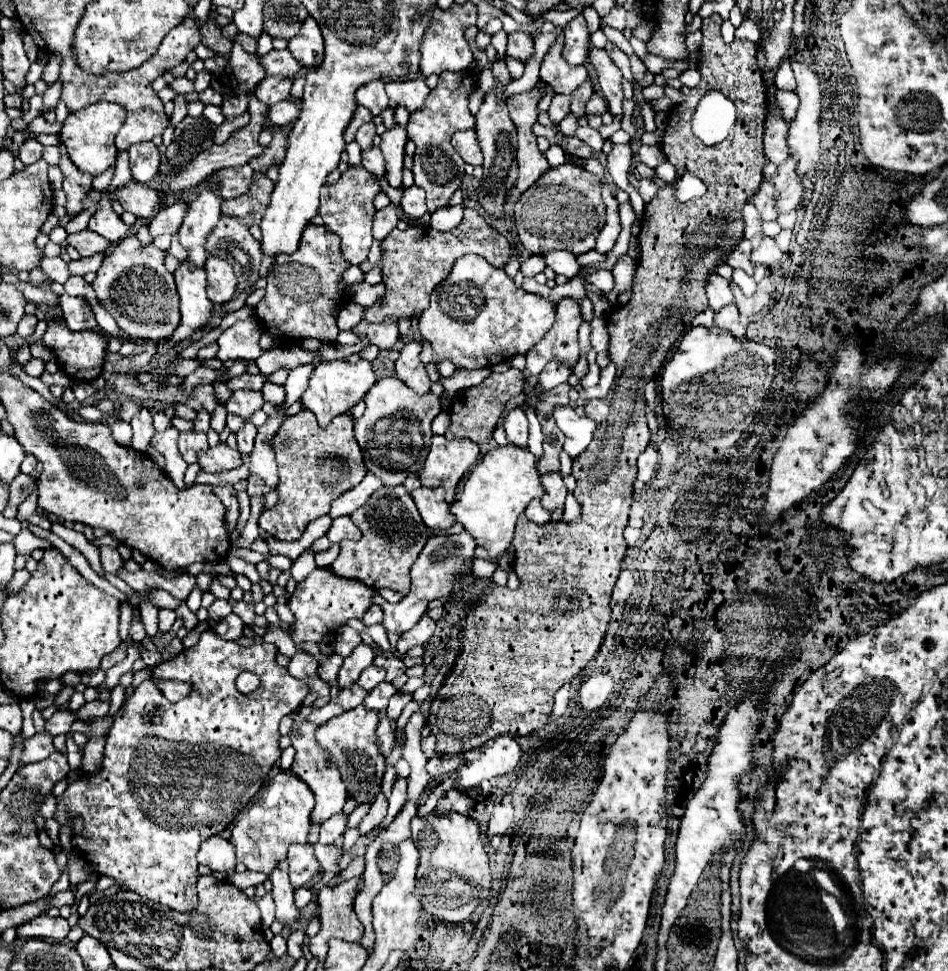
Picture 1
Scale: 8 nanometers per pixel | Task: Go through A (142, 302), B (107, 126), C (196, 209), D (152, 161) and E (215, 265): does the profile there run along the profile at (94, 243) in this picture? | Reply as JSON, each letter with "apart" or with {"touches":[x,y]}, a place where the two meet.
{"A":{"touches":[109,253]},"B":"apart","C":"apart","D":"apart","E":"apart"}

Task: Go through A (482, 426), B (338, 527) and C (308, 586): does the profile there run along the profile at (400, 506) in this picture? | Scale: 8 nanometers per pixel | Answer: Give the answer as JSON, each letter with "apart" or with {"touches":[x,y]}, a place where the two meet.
{"A":"apart","B":{"touches":[357,528]},"C":{"touches":[351,578]}}

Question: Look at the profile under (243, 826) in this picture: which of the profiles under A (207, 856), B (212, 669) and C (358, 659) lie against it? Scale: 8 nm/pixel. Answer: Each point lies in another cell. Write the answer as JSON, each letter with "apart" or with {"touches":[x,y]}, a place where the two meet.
{"A":{"touches":[234,850]},"B":{"touches":[248,805]},"C":"apart"}

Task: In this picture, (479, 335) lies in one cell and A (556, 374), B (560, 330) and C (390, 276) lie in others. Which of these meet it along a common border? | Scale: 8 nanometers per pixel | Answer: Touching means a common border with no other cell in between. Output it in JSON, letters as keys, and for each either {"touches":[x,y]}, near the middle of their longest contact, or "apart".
{"A":"apart","B":{"touches":[546,332]},"C":{"touches":[449,272]}}

